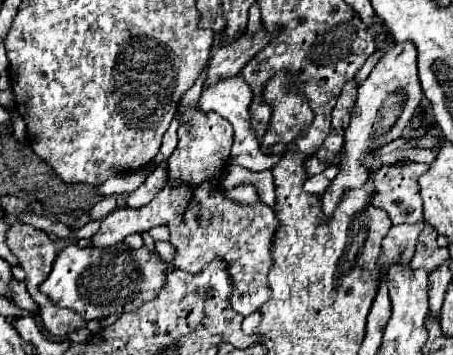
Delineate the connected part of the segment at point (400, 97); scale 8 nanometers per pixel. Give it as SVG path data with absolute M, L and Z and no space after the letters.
M396 42L374 66L370 76L364 80L364 84L358 88L358 100L352 108L352 120L346 130L346 142L344 142L344 158L340 160L342 172L334 178L330 188L322 194L322 206L324 214L332 214L336 206L340 204L340 198L346 190L362 188L368 182L368 170L360 164L368 154L364 150L380 150L382 146L398 140L404 130L410 124L410 118L414 116L414 110L418 110L424 94L418 80L418 68L416 68L416 50L412 42Z

